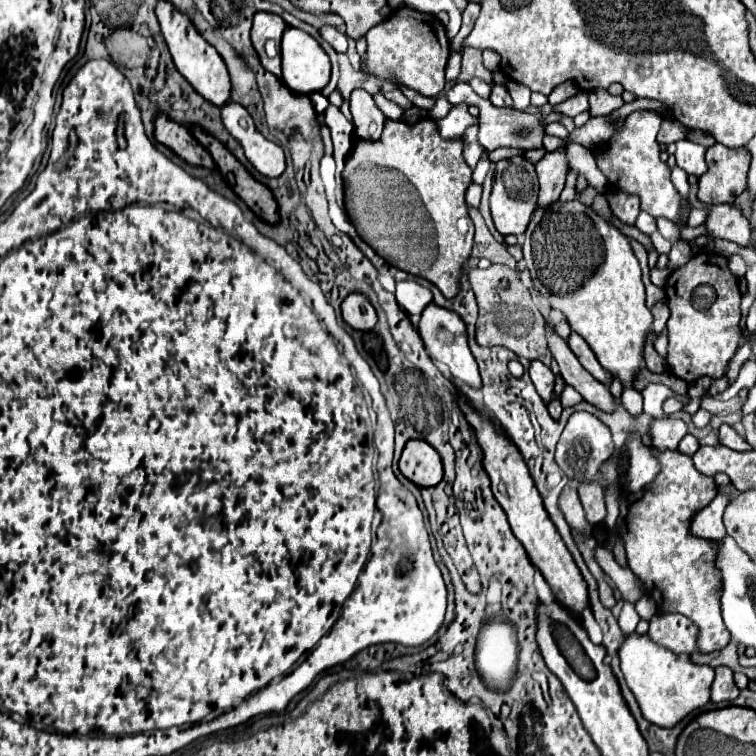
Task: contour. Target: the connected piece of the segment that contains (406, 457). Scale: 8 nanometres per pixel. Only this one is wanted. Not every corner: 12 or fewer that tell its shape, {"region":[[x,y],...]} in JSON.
{"region":[[408,441],[400,471],[418,487],[442,481],[442,459],[426,441]]}

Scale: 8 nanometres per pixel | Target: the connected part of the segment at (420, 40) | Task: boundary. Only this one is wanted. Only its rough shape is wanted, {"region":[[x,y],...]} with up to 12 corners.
{"region":[[402,7],[366,35],[368,73],[444,89],[438,17]]}

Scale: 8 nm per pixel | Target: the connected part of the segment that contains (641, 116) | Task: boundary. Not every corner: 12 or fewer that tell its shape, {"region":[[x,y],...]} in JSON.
{"region":[[634,111],[598,159],[610,187],[676,221],[680,195],[660,161],[662,115]]}

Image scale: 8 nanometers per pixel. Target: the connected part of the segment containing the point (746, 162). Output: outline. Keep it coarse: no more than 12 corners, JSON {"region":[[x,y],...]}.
{"region":[[720,143],[706,151],[698,201],[734,203],[746,189],[750,153]]}

